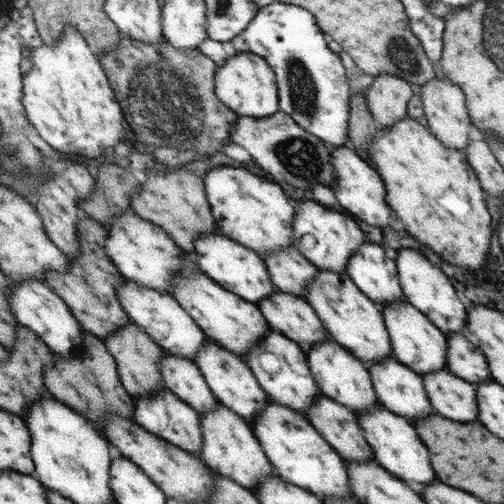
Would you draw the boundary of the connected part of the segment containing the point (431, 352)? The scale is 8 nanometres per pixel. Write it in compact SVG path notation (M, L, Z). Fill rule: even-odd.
M408 299L387 304L381 308L381 313L389 334L393 356L398 362L420 376L447 369L447 335L413 304L410 304Z

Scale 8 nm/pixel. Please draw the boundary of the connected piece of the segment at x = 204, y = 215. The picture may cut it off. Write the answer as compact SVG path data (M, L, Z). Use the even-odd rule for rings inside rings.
M184 167L175 172L148 169L145 183L138 194L131 196L132 212L163 228L186 253L195 254L198 238L220 231L210 210L207 184L196 173Z

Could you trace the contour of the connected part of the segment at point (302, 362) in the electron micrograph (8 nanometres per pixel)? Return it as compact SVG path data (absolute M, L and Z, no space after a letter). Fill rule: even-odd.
M271 326L270 334L248 354L246 363L255 373L264 392L276 404L282 404L284 408L290 408L296 411L296 414L307 417L312 404L320 400L321 391L310 372L306 351L297 342L272 329Z

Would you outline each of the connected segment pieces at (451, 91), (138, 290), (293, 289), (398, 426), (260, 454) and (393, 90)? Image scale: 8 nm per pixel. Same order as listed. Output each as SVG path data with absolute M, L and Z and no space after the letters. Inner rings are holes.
M440 74L432 80L428 80L422 88L420 88L422 96L422 106L428 121L427 127L429 131L438 139L444 146L458 152L464 152L470 132L471 117L466 108L466 99L463 90L452 81L440 80Z
M128 278L126 283L119 288L120 301L122 301L123 308L126 309L127 315L130 317L130 322L137 324L144 332L149 333L154 340L156 340L164 350L168 353L181 356L195 362L195 354L200 350L202 343L207 336L202 332L202 329L194 322L194 319L178 304L178 301L168 293L157 291L131 281Z
M294 246L272 251L263 260L276 290L302 298L305 298L305 288L319 271Z
M382 405L376 406L372 411L364 411L362 416L357 416L364 439L374 452L375 462L387 472L397 476L407 484L418 487L436 482L437 475L430 463L430 454L423 440L418 437L416 430L406 418L394 414Z
M218 403L208 414L201 414L203 450L199 456L206 462L211 472L227 476L244 488L255 492L255 488L275 470L268 461L254 429L230 408Z
M382 73L365 91L368 110L382 129L408 117L407 104L414 90L402 78Z

